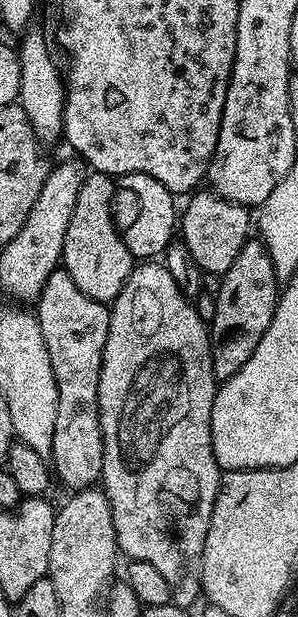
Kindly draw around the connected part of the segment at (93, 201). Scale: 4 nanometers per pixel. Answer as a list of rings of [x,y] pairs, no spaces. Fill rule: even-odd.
[[[90,171],[86,175],[83,186],[79,190],[79,198],[75,201],[75,214],[71,214],[71,222],[67,222],[67,238],[63,238],[63,254],[61,264],[67,274],[71,274],[71,282],[87,294],[87,298],[95,298],[102,302],[111,302],[123,290],[127,278],[132,274],[135,261],[127,250],[122,233],[117,232],[117,224],[113,221],[113,184],[114,177],[102,172]]]

